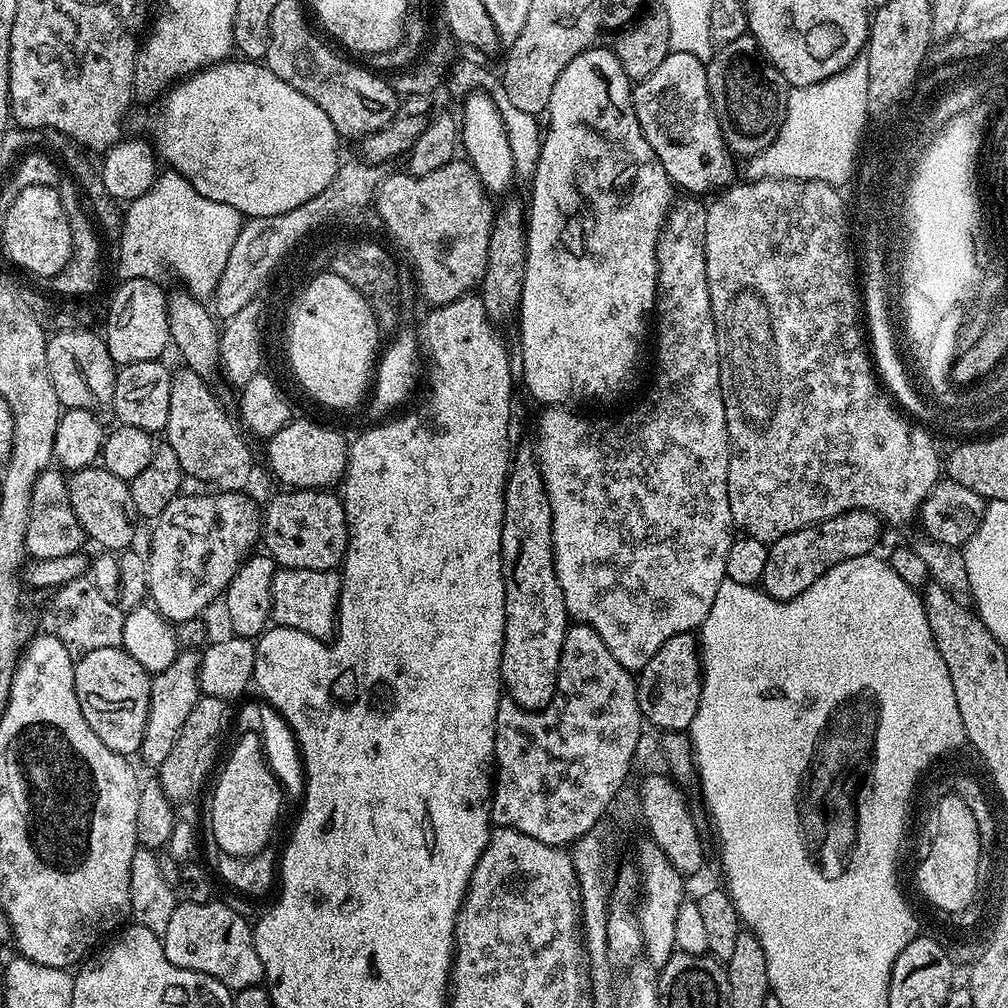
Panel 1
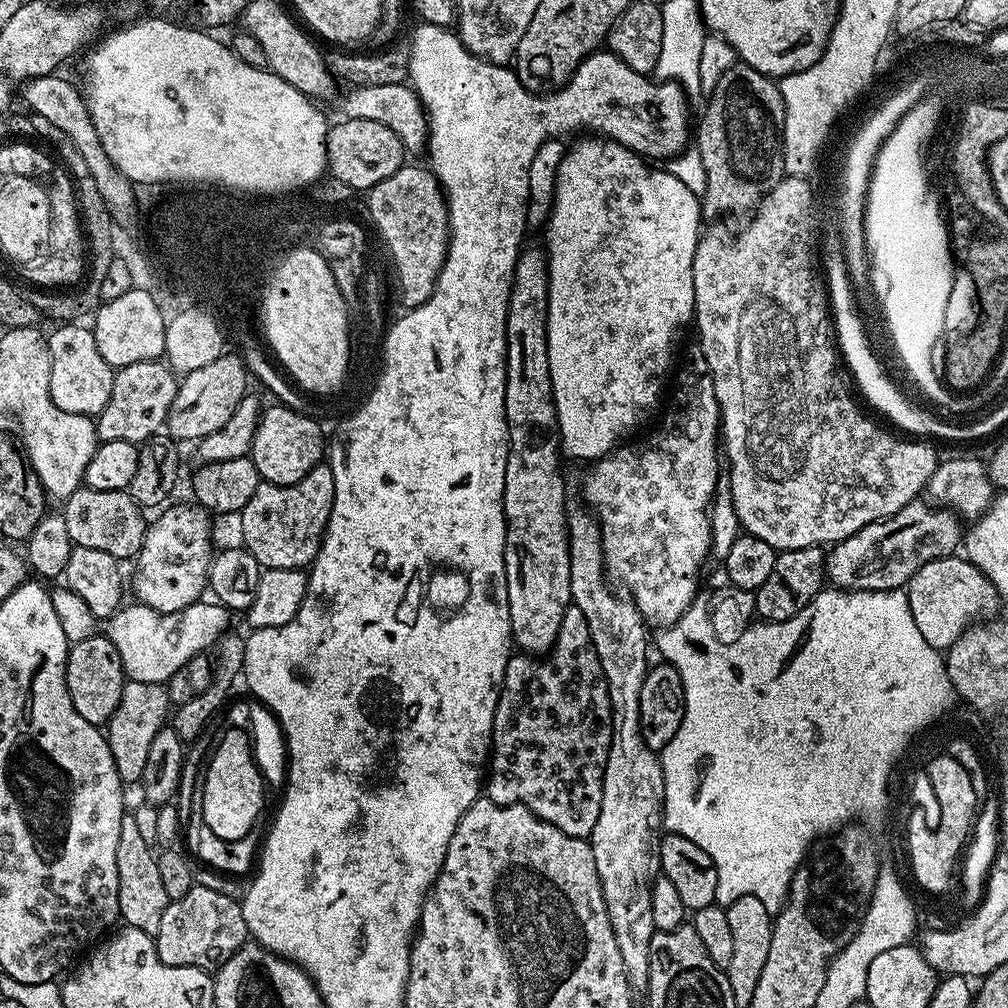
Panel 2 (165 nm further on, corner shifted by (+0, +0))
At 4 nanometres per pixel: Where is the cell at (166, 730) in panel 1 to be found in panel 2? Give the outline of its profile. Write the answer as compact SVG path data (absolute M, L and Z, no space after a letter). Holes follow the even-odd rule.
M128 680L122 690L122 698L118 702L118 710L109 718L106 735L110 754L114 758L114 766L125 785L139 785L146 767L146 758L153 744L154 736L162 731L170 720L170 701L167 687L163 684L147 684Z

